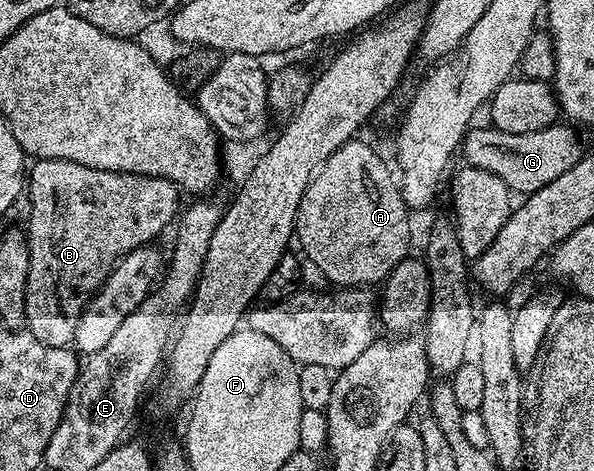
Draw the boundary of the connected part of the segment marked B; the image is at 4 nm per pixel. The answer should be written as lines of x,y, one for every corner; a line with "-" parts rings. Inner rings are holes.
39,159
28,171
28,199
30,195
30,264
28,265
28,289
26,290
26,326
25,330
49,347
70,347
74,342
76,325
80,321
82,311
90,302
95,291
101,287
102,282
110,276
115,263
139,245
150,245
155,242
154,238
165,229
166,226
175,222
179,214
178,195
180,191
171,180
159,179
153,175
131,175
124,171
105,171
104,169
88,169
88,165
76,165
72,161
63,159

